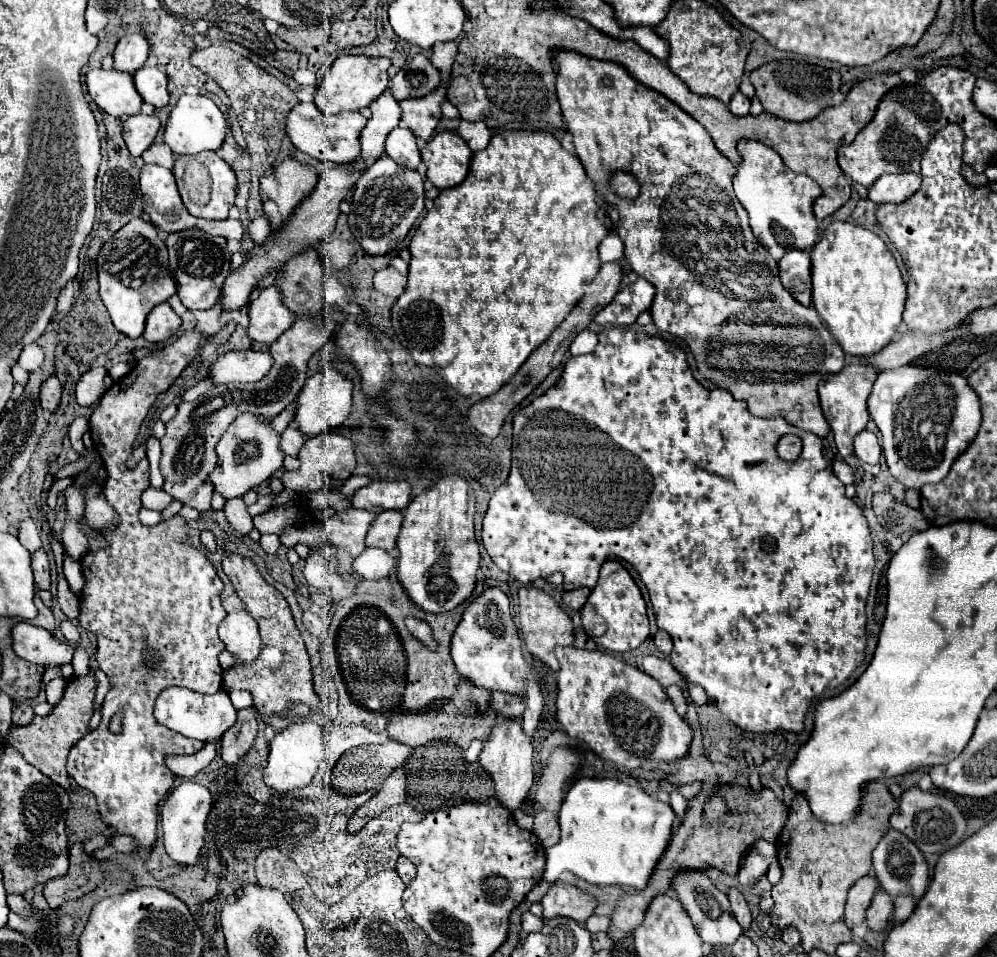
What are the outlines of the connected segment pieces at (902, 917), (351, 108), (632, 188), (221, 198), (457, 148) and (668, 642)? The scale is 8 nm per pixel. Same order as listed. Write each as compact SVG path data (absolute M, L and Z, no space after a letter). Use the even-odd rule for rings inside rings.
M903 894L903 896L897 896L893 902L895 902L895 922L901 924L911 916L911 912L915 908L915 900L911 894L909 896Z
M339 56L331 70L321 80L315 92L315 104L323 114L337 114L337 112L359 112L361 108L369 106L379 94L385 92L389 84L387 68L391 62L387 58L367 58L367 56Z
M617 172L617 174L611 178L611 186L613 186L613 188L619 188L619 196L623 196L623 198L635 198L637 192L639 192L637 180L635 180L635 176L631 176L631 174L621 174L621 172Z
M201 152L195 156L179 156L175 160L175 168L173 174L177 178L177 186L181 192L181 198L189 210L189 214L197 216L197 218L205 218L205 220L225 220L229 208L233 206L233 200L237 196L237 178L235 172L231 170L231 166L227 162L223 162L215 152ZM197 160L201 164L205 164L211 172L211 200L207 202L207 206L195 206L187 192L183 194L183 168L187 166L187 162Z
M439 132L425 144L421 156L427 164L427 178L443 190L465 180L473 152L457 132Z
M657 630L657 634L653 636L653 642L655 642L655 648L657 648L661 654L665 654L665 656L671 654L671 650L673 650L673 640L671 640L671 636L669 636L667 632Z

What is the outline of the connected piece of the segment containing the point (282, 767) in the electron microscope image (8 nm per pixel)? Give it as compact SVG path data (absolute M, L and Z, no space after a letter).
M289 724L271 742L269 760L263 770L263 782L277 792L291 792L307 786L317 772L317 766L325 760L325 746L323 730L317 724Z

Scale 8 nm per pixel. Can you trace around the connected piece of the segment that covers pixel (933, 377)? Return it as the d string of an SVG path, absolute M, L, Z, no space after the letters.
M919 366L881 372L873 384L867 406L881 432L889 472L915 492L947 476L953 460L965 452L981 424L979 398L963 374L935 372Z

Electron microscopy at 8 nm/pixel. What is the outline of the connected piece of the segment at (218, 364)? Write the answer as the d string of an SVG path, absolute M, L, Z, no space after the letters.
M229 350L221 354L209 368L207 378L213 386L231 382L259 382L271 368L269 352Z

